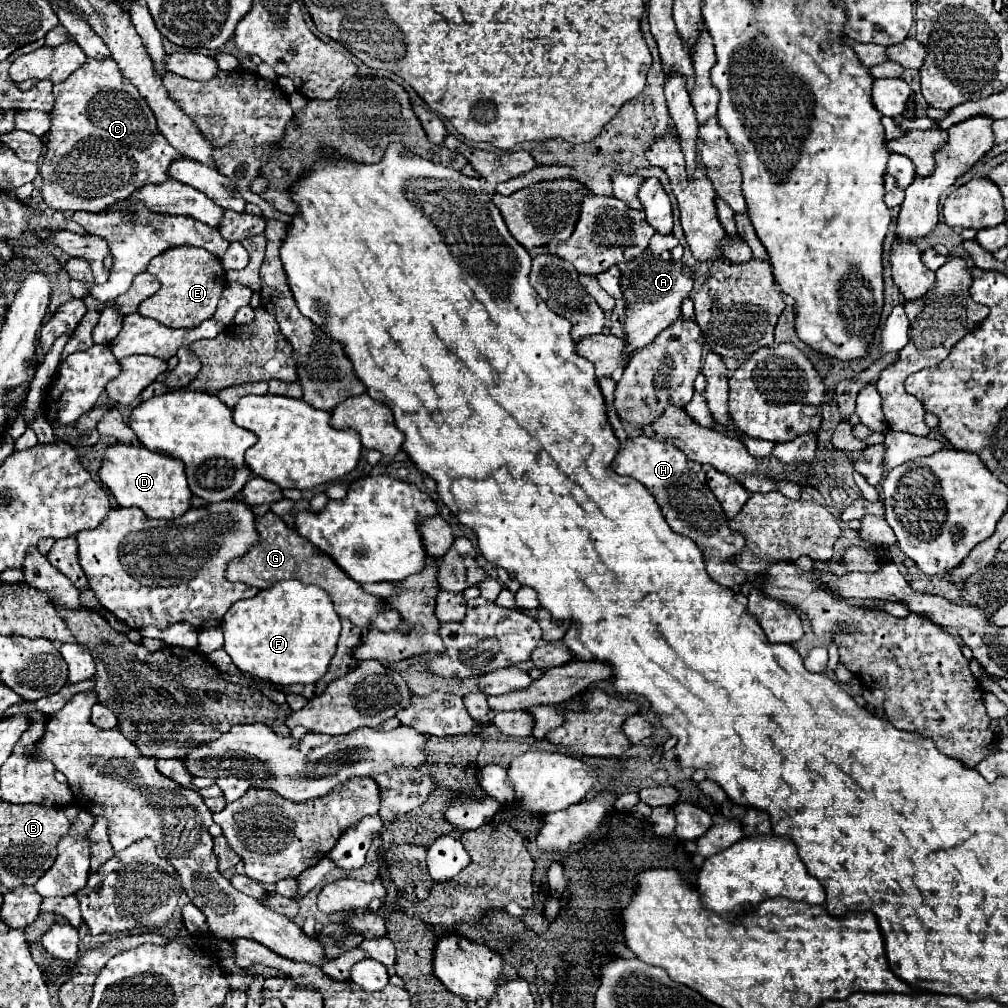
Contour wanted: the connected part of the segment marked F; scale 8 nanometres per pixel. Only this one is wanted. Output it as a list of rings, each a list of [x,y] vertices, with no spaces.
[[[285,580],[269,590],[261,590],[255,598],[235,602],[223,616],[221,630],[225,634],[223,648],[241,672],[283,686],[315,684],[329,670],[341,620],[325,590]]]

